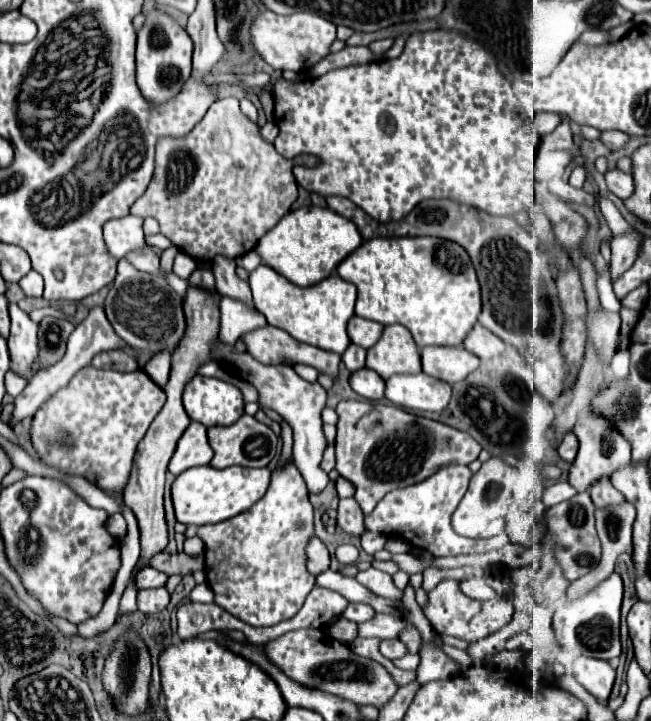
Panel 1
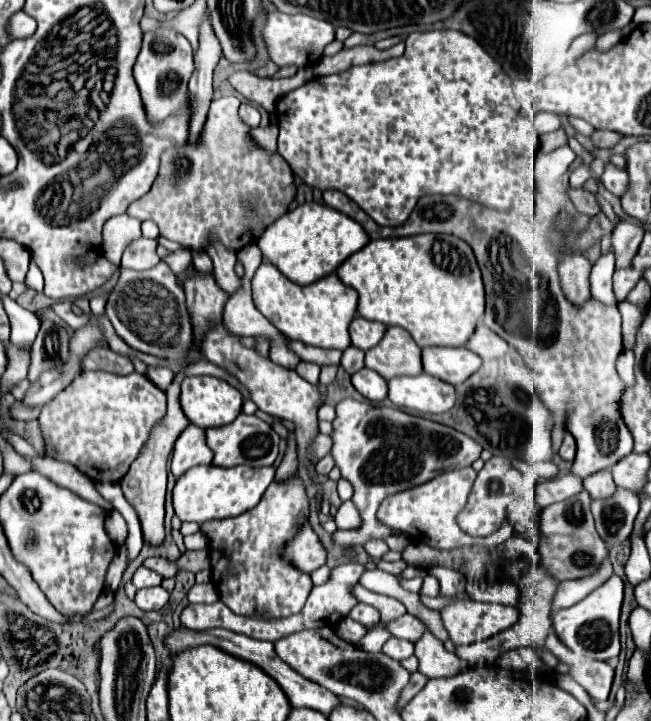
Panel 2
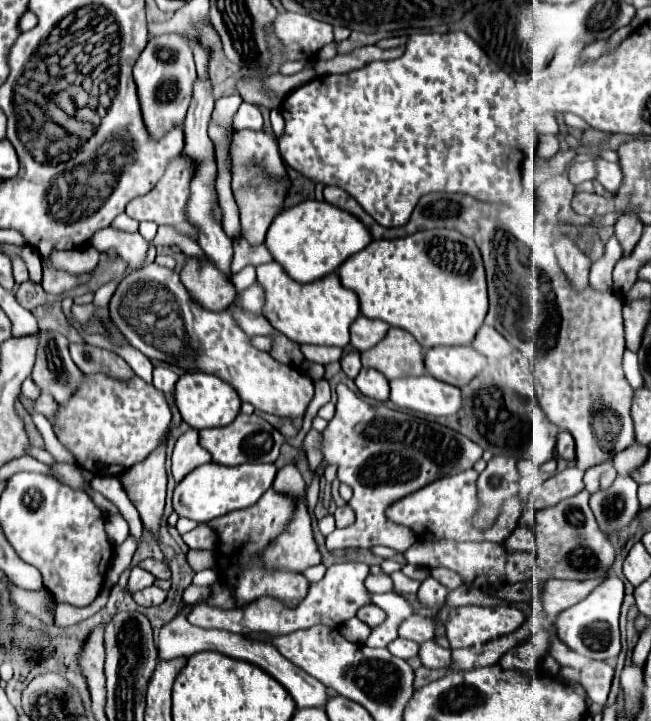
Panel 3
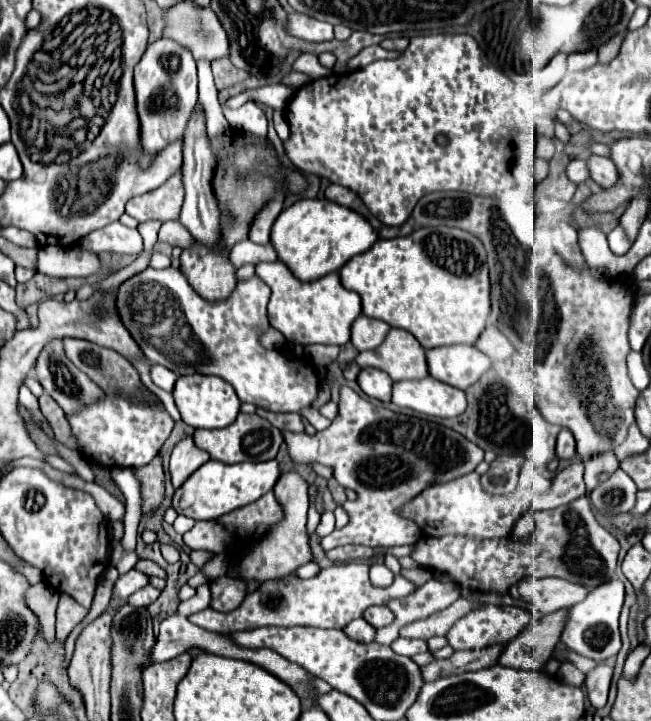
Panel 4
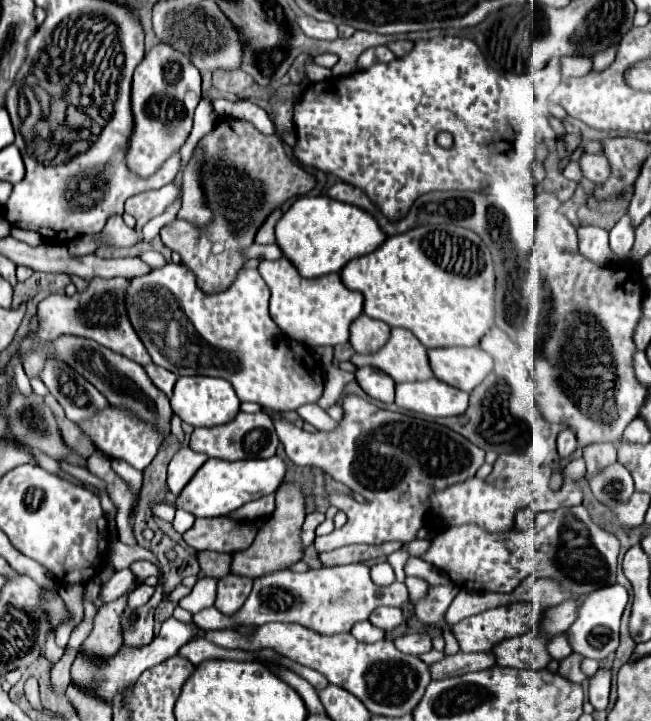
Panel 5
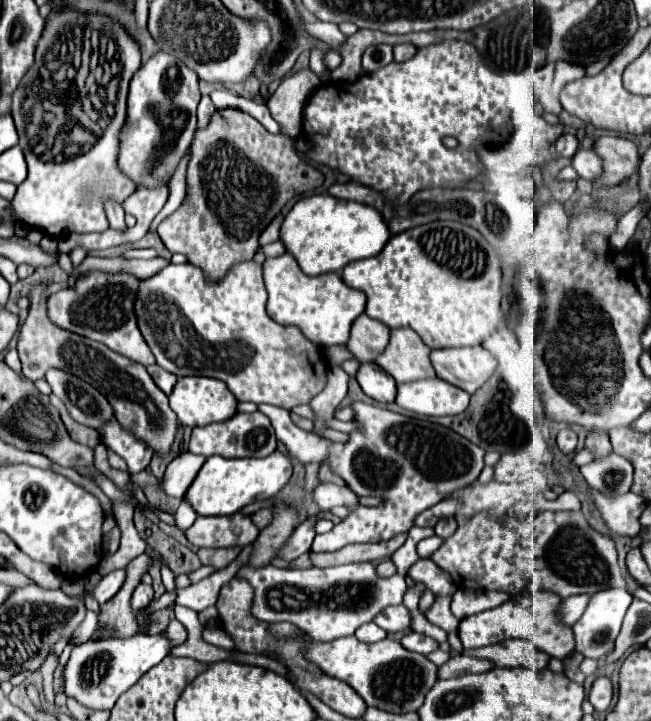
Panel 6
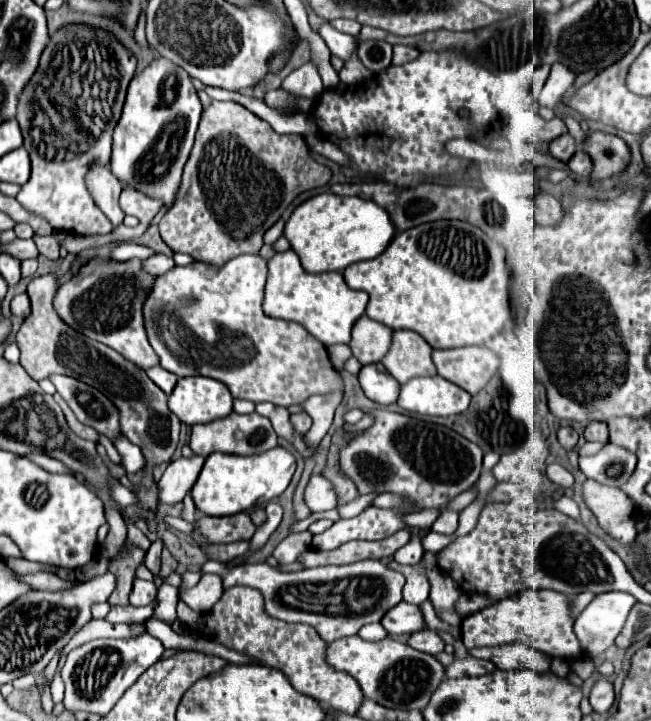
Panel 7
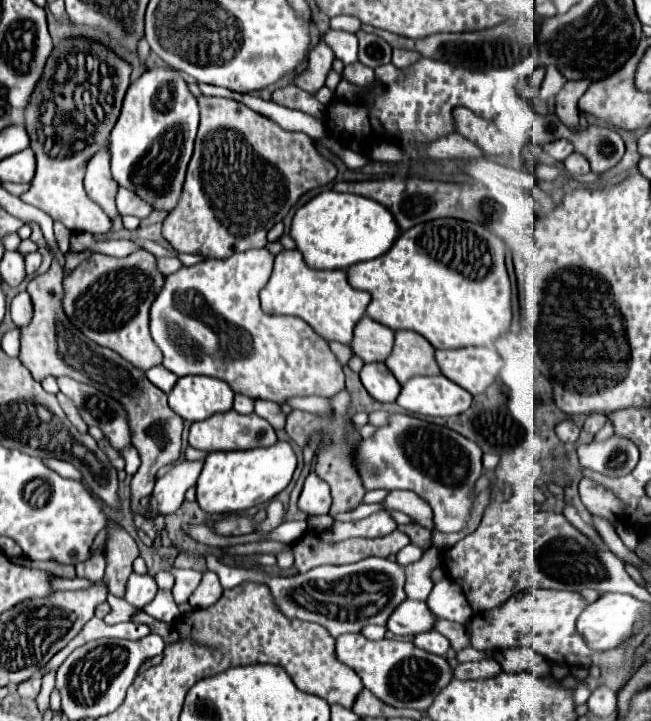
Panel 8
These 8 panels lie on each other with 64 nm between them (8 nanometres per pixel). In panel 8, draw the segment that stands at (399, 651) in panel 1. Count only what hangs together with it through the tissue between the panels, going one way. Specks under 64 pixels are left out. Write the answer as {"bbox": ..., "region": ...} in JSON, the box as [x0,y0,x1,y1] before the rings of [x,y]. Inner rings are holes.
{"bbox":[414,630,450,656],"region":[[[430,630],[430,632],[422,632],[414,638],[414,644],[426,652],[432,652],[432,654],[438,654],[438,656],[444,656],[446,650],[450,648],[450,642],[448,638],[444,638],[442,634],[438,634],[436,630]]]}

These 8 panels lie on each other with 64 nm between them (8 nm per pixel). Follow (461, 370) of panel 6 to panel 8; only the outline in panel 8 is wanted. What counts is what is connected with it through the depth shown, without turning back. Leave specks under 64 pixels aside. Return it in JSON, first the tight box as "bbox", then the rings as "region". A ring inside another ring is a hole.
{"bbox":[434,346,504,396],"region":[[[484,346],[434,349],[440,372],[472,396],[482,394],[494,382],[504,364],[498,352]]]}

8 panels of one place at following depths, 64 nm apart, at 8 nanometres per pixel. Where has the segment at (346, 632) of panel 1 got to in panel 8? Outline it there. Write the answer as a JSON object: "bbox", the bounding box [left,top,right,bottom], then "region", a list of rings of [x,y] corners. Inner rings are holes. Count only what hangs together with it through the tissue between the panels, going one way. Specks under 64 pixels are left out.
{"bbox":[360,624,386,640],"region":[[[370,624],[370,626],[364,626],[360,634],[366,636],[368,640],[382,640],[384,634],[386,634],[386,626],[374,626],[374,624]]]}

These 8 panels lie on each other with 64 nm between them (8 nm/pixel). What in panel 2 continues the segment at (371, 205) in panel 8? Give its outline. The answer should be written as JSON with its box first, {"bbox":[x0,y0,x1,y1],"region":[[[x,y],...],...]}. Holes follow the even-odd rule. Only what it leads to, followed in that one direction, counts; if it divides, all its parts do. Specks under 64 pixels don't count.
{"bbox":[256,204,368,286],"region":[[[302,204],[292,212],[286,212],[256,242],[262,256],[274,264],[288,280],[308,286],[328,274],[332,274],[348,256],[368,244],[368,236],[360,224],[352,218],[324,206],[324,204]]]}

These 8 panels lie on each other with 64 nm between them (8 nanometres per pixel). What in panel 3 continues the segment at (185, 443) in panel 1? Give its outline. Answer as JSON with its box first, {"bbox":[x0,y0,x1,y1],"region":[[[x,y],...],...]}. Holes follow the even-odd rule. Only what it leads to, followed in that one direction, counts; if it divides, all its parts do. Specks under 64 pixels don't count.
{"bbox":[172,428,212,482],"region":[[[190,428],[176,440],[172,454],[172,476],[176,478],[176,482],[180,482],[188,472],[210,460],[212,460],[210,452],[200,446],[198,430]]]}

